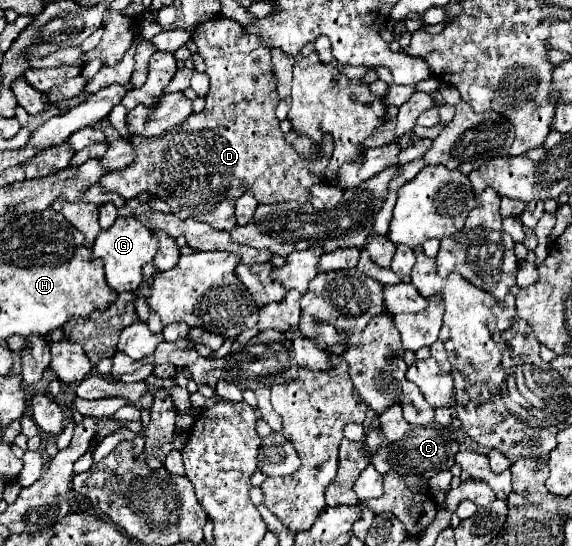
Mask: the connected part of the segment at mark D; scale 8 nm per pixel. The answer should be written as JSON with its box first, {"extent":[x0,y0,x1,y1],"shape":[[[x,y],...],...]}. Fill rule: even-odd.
{"extent":[101,16,325,232],"shape":[[[223,16],[197,26],[193,42],[199,48],[199,56],[205,60],[205,74],[211,80],[205,108],[199,114],[189,116],[189,120],[181,122],[177,128],[157,136],[157,140],[133,136],[131,144],[137,152],[137,160],[129,168],[101,176],[101,192],[119,194],[125,200],[139,196],[141,192],[151,192],[163,198],[171,206],[171,212],[181,220],[195,218],[199,222],[207,222],[215,230],[227,232],[235,226],[235,202],[245,190],[251,190],[259,204],[277,204],[287,200],[295,200],[299,204],[309,202],[309,186],[321,182],[321,172],[325,170],[325,152],[321,152],[321,160],[313,160],[313,164],[305,164],[305,160],[291,154],[291,144],[285,142],[275,116],[279,96],[275,90],[275,76],[271,72],[271,52],[261,48],[257,36],[245,36],[239,22]]]}

